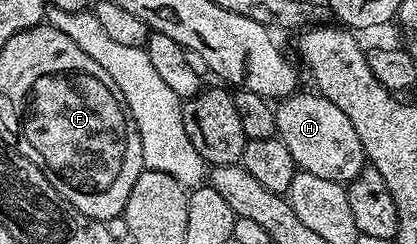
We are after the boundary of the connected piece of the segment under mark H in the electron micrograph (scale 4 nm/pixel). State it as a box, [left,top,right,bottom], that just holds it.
[276,92,365,183]

